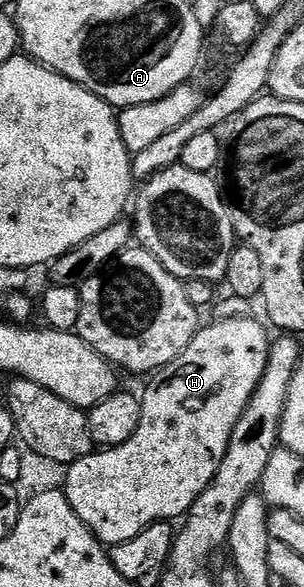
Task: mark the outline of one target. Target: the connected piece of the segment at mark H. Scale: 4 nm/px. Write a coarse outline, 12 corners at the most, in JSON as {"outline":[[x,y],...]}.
{"outline":[[201,327],[149,379],[130,442],[67,465],[101,544],[187,517],[273,337]]}

